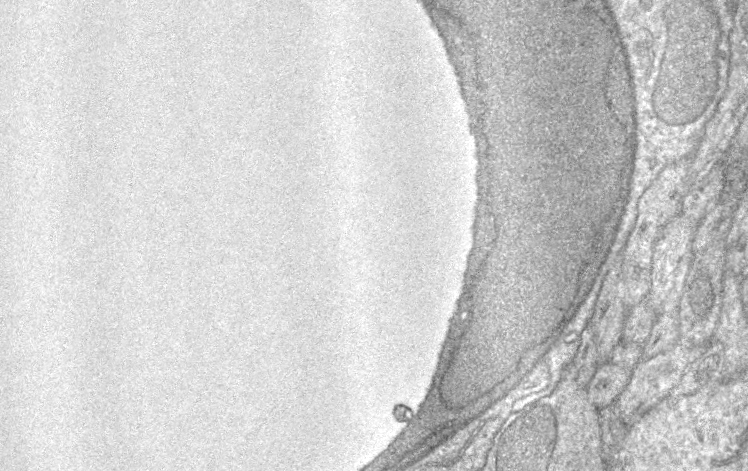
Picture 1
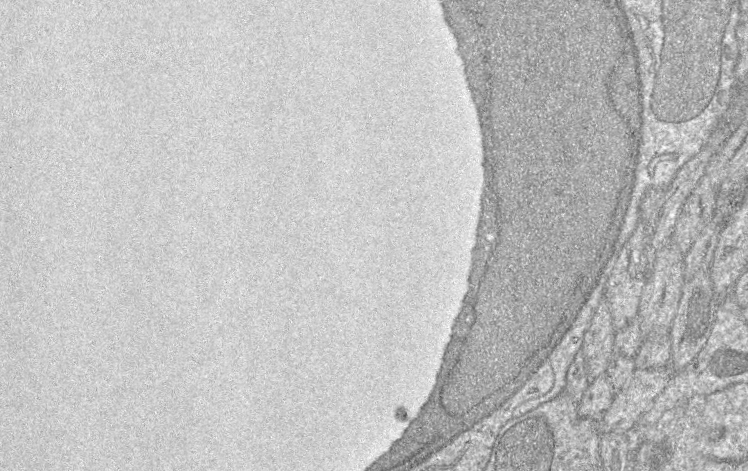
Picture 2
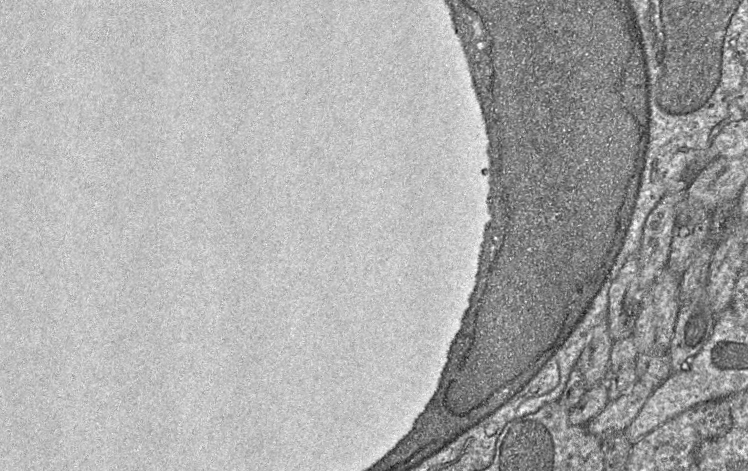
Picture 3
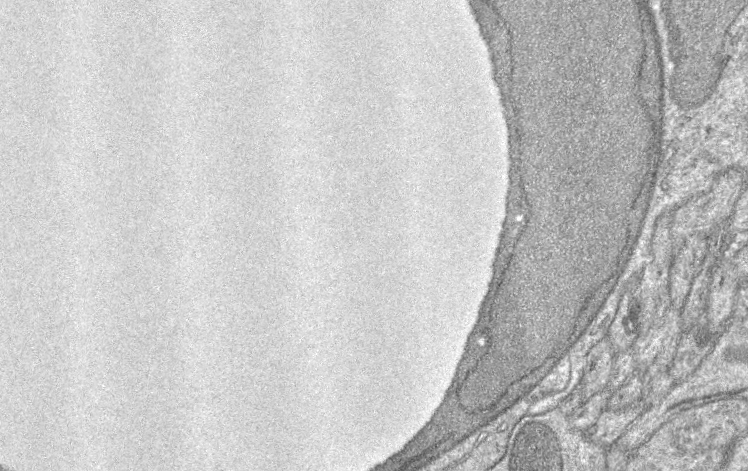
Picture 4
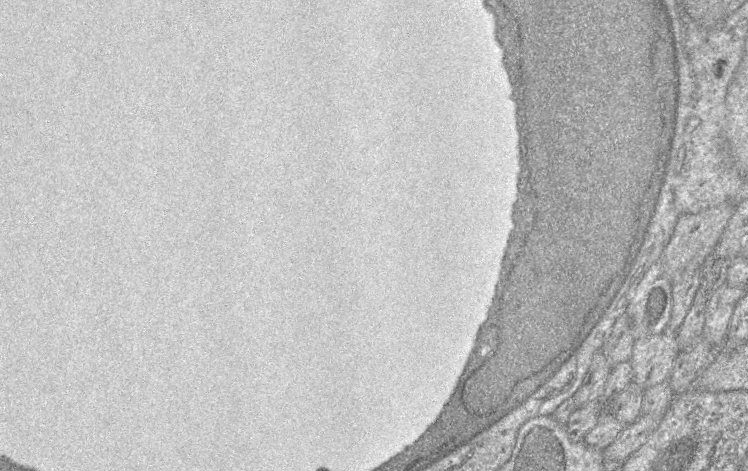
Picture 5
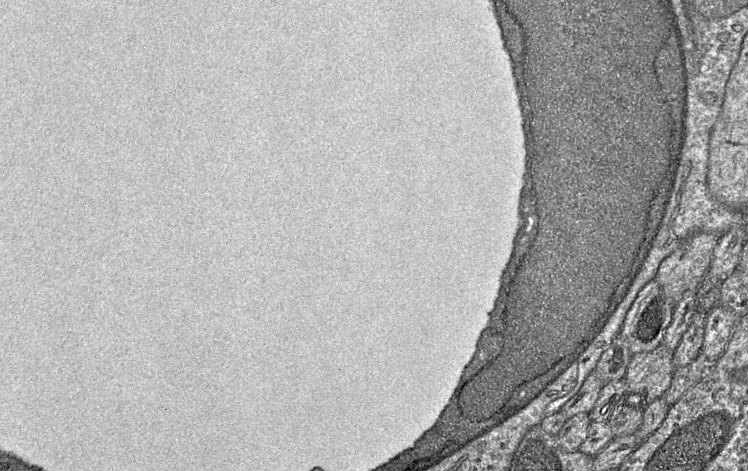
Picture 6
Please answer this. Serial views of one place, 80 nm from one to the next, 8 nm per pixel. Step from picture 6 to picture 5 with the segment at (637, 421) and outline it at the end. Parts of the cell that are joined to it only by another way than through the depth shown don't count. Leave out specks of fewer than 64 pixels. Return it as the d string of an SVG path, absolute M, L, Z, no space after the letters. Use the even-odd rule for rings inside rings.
M631 381L613 400L611 414L624 426L634 423L641 416L644 390Z

